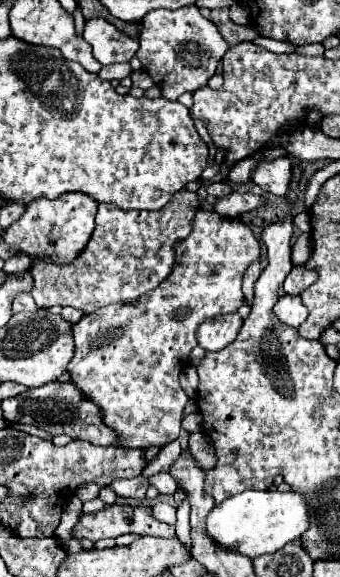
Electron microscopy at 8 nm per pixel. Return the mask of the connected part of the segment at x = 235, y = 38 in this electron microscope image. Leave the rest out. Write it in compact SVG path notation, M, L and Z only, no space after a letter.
M215 22L215 24L219 26L219 32L231 46L257 38L257 34L255 34L255 30L251 30L251 26L239 26L235 22Z

